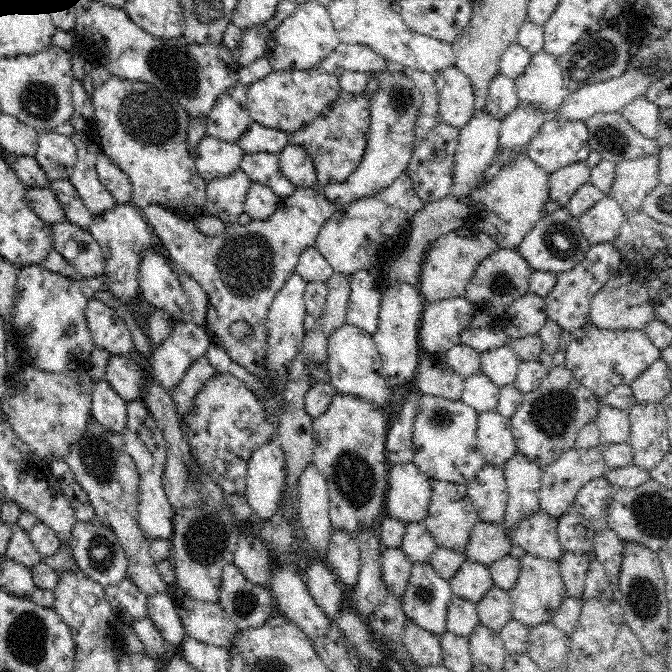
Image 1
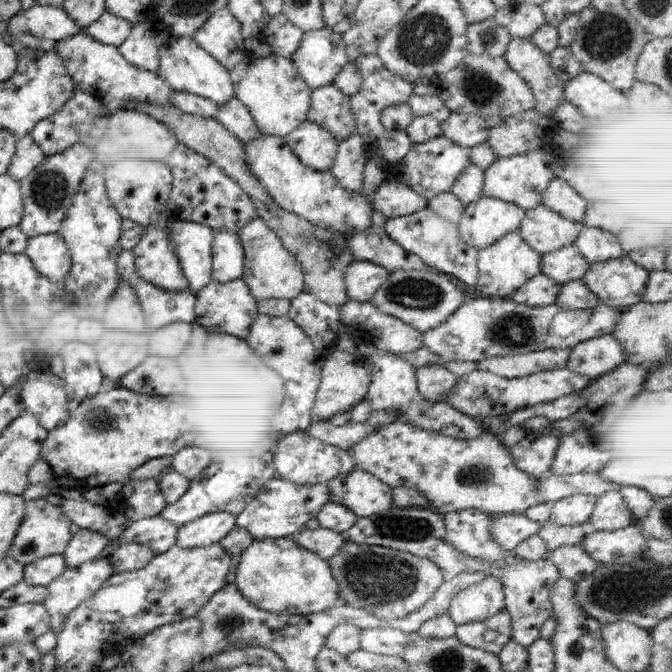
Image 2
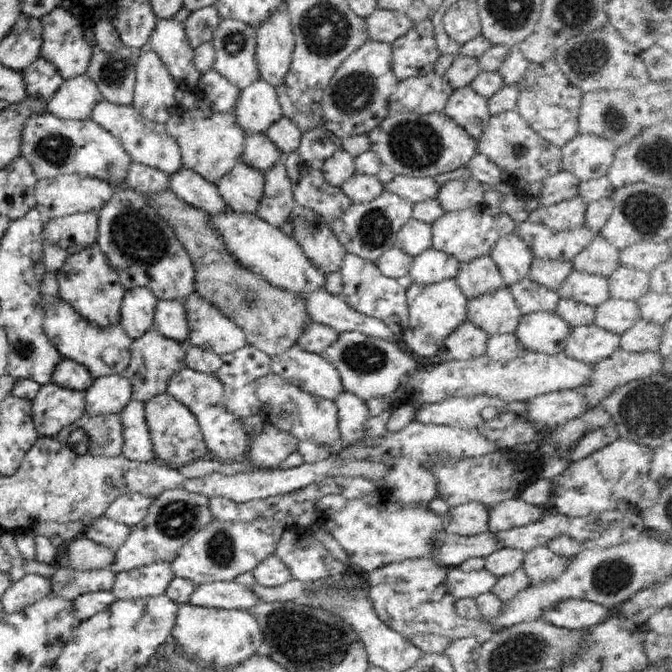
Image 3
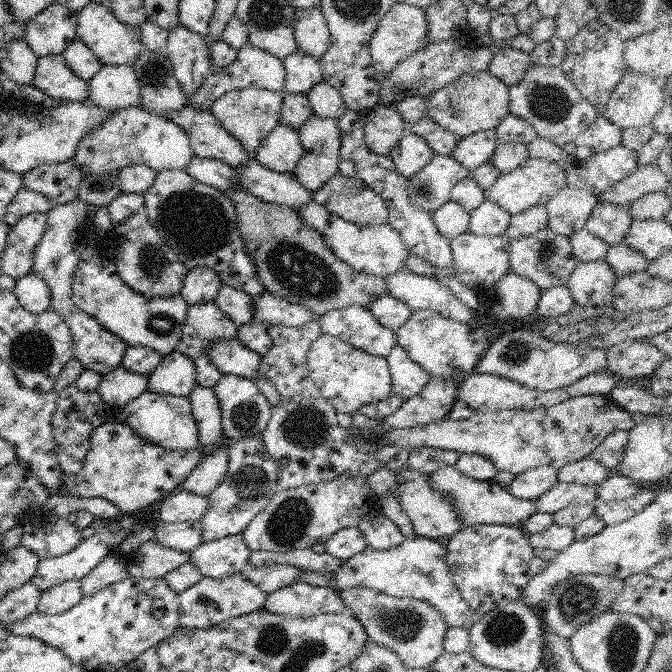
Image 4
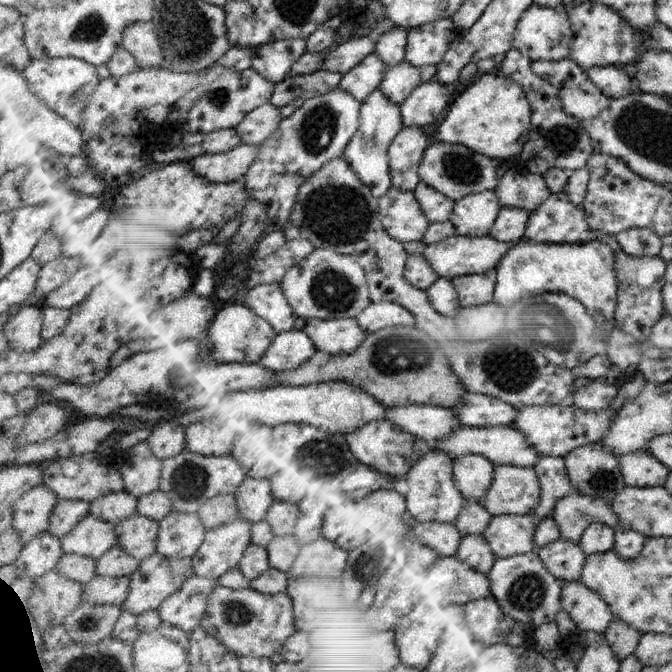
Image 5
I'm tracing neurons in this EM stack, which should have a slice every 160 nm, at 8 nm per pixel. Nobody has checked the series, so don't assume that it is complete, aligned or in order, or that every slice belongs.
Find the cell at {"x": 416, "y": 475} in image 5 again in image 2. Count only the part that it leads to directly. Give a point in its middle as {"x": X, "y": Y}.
{"x": 348, "y": 168}

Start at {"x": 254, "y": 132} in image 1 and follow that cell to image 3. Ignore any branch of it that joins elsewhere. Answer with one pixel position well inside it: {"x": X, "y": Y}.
{"x": 103, "y": 352}

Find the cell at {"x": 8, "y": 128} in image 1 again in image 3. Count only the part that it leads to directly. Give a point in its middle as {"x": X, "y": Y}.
{"x": 31, "y": 589}

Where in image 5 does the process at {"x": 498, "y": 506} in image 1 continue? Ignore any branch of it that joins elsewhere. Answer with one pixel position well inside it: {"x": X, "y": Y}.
{"x": 180, "y": 534}

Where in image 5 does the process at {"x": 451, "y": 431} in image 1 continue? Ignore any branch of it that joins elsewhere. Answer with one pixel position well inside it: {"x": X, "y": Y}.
{"x": 253, "y": 497}

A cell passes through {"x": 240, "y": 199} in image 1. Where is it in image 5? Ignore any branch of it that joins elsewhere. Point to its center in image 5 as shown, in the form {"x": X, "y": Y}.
{"x": 436, "y": 206}

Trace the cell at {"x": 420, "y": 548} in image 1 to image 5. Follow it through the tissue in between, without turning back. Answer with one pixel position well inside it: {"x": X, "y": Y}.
{"x": 188, "y": 478}

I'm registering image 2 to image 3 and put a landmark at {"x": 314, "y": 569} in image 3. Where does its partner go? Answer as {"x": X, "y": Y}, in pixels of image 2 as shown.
{"x": 382, "y": 511}

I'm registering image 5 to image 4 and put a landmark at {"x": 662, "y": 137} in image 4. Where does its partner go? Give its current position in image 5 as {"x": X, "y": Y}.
{"x": 124, "y": 628}

